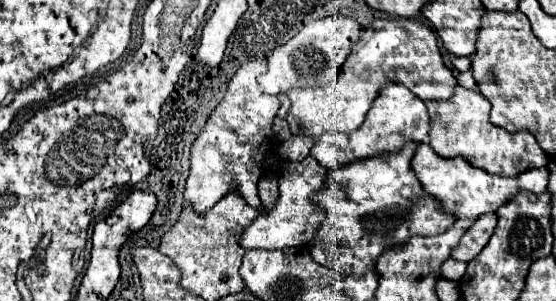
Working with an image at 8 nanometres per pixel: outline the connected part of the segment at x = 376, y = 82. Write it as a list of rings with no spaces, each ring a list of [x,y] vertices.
[[[376,19],[360,35],[360,41],[352,47],[344,69],[336,75],[336,81],[324,87],[290,89],[288,99],[292,103],[286,121],[294,135],[318,137],[326,131],[352,131],[362,125],[372,101],[380,89],[388,83],[402,83],[420,99],[448,99],[456,79],[444,65],[434,29],[422,21],[408,19]]]

